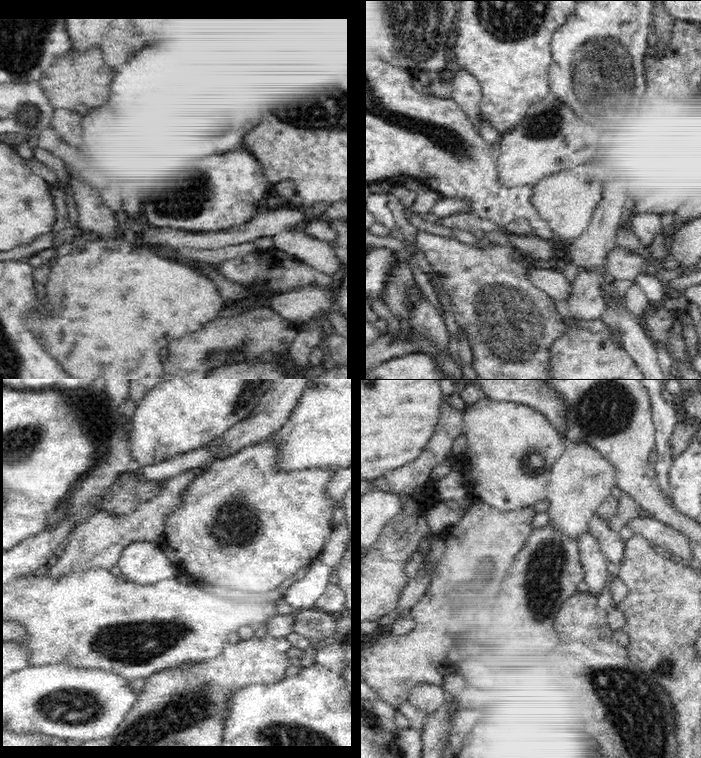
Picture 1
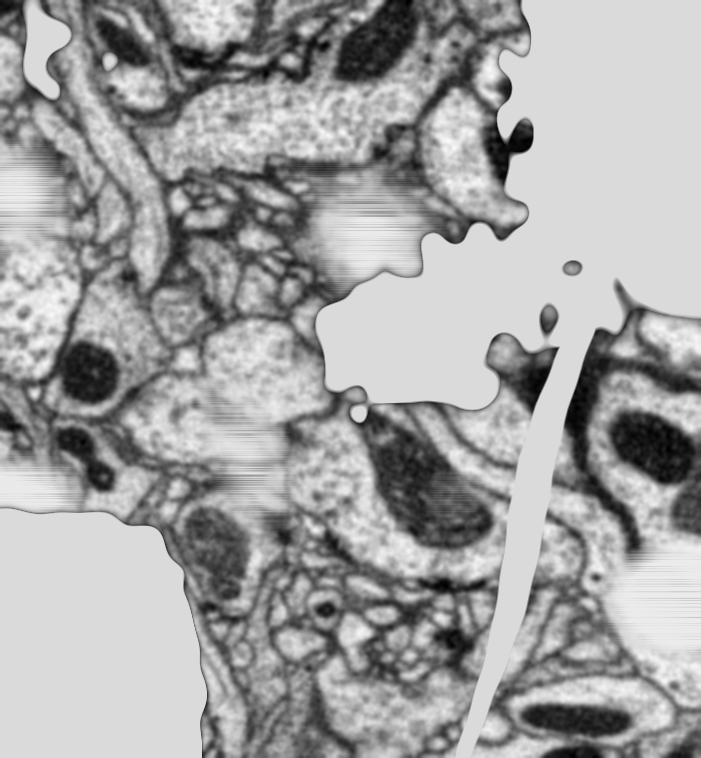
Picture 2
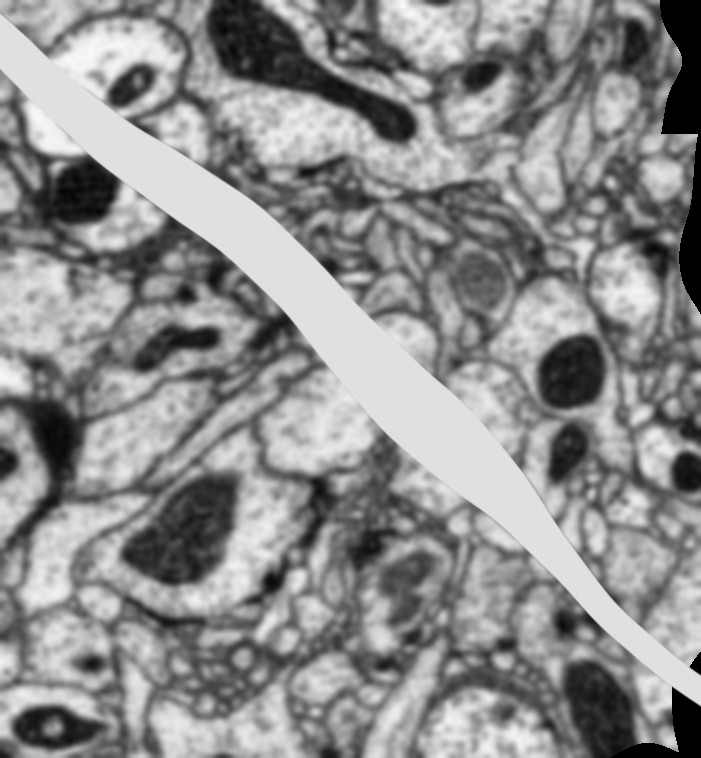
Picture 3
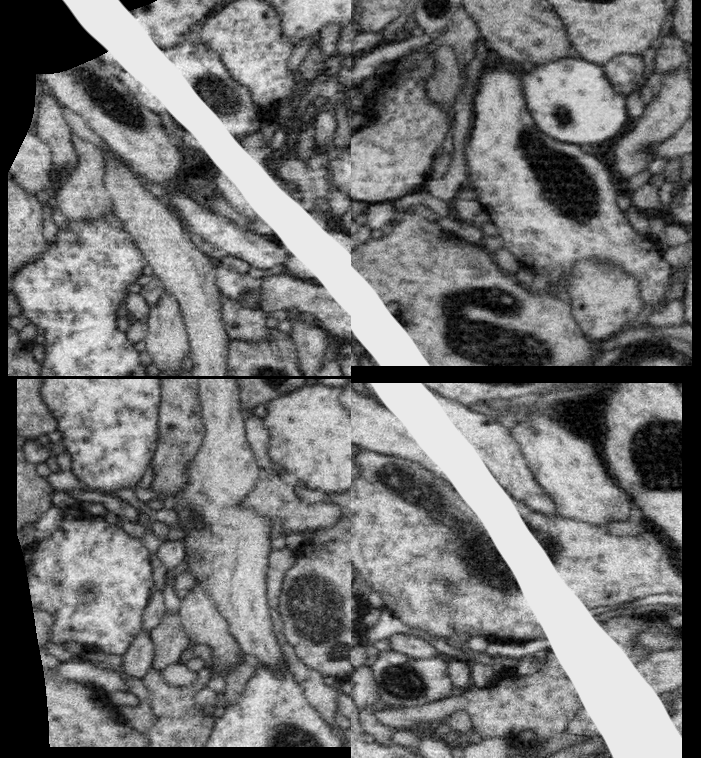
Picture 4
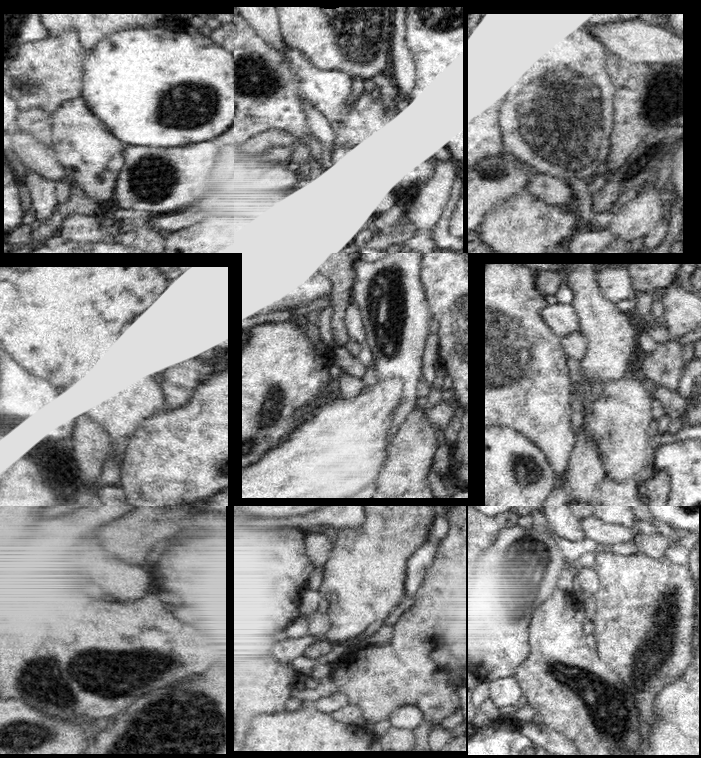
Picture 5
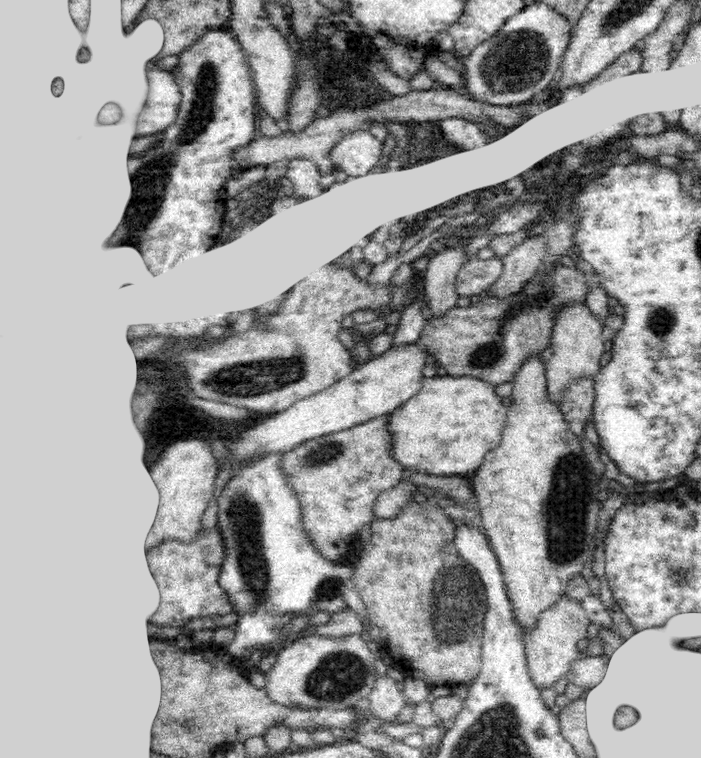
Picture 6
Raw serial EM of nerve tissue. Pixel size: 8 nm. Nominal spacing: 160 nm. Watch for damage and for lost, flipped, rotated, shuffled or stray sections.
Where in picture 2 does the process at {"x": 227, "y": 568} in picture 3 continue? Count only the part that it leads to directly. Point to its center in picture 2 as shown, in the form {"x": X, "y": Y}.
{"x": 387, "y": 501}

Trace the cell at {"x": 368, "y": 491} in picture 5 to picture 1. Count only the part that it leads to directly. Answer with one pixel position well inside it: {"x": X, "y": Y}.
{"x": 373, "y": 511}

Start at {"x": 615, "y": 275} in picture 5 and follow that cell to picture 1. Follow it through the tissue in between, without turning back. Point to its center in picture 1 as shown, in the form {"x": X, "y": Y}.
{"x": 621, "y": 265}

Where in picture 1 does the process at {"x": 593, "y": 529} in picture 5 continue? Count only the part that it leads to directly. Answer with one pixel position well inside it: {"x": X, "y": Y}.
{"x": 658, "y": 534}

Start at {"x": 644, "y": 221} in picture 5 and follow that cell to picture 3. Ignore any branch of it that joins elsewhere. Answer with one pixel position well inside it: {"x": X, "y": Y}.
{"x": 618, "y": 95}

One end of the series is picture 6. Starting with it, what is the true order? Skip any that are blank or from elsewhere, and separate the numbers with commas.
6, 4, 2, 3, 1, 5

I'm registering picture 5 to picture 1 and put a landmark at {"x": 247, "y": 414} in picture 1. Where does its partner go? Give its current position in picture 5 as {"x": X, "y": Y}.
{"x": 251, "y": 454}

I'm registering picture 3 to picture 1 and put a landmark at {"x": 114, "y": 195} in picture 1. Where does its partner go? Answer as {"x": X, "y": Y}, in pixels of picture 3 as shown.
{"x": 25, "y": 194}

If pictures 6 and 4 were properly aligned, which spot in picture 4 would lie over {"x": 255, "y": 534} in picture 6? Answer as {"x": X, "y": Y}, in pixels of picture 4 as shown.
{"x": 467, "y": 556}

